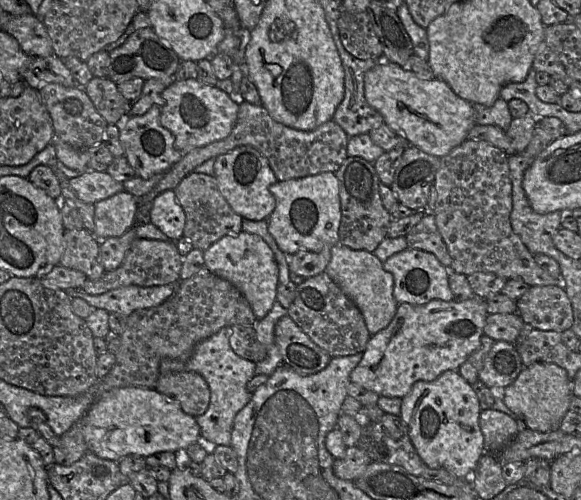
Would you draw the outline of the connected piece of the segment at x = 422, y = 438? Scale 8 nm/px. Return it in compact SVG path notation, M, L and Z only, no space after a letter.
M448 370L432 382L417 381L402 398L400 418L408 429L414 448L428 467L468 480L485 453L479 425L481 411L472 386L457 370Z

